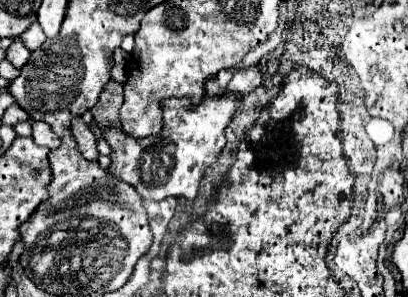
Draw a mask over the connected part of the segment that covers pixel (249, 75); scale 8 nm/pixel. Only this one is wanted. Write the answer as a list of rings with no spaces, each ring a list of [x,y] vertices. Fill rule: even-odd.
[[[253,65],[249,69],[237,69],[233,73],[233,79],[229,81],[225,93],[227,95],[237,95],[237,97],[245,97],[249,95],[251,91],[255,91],[261,83],[261,73],[259,73],[259,67]]]

